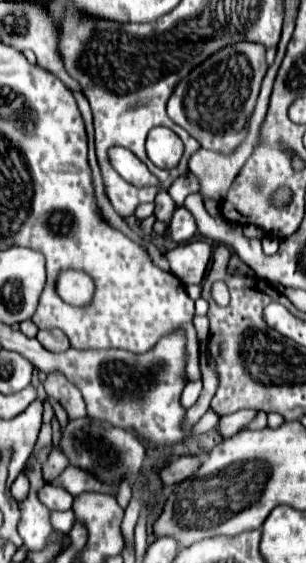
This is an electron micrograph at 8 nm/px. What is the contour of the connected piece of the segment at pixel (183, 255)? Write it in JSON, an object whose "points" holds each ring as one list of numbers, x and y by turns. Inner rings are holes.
{"points":[[191,241,169,251,167,259,171,263,171,271,185,285,189,283,199,285,205,275,203,271,207,269,207,263,211,259,211,247,205,241]]}

